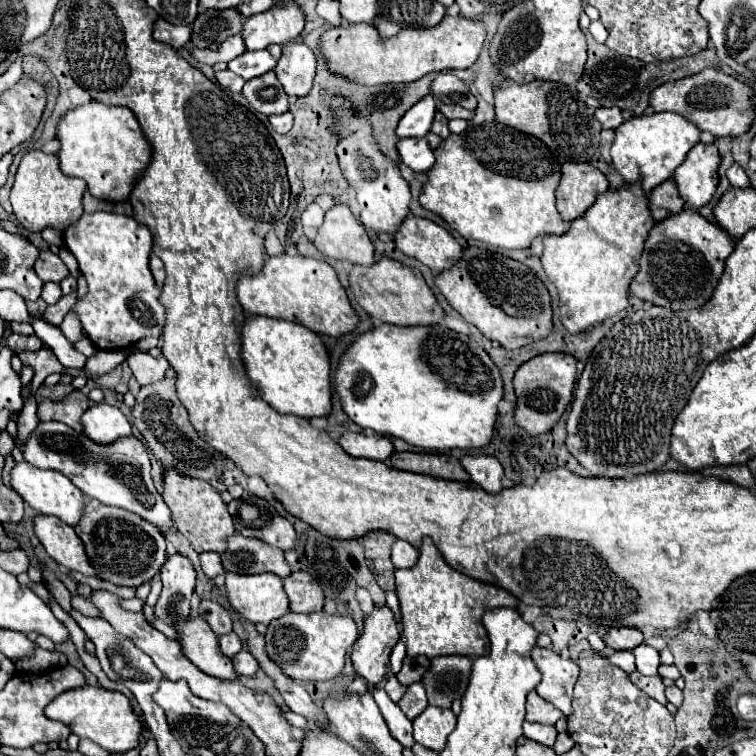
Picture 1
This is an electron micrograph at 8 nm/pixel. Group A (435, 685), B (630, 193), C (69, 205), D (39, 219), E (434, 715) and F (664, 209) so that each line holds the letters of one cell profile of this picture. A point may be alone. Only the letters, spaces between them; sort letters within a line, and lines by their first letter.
A
B
C D
E
F

